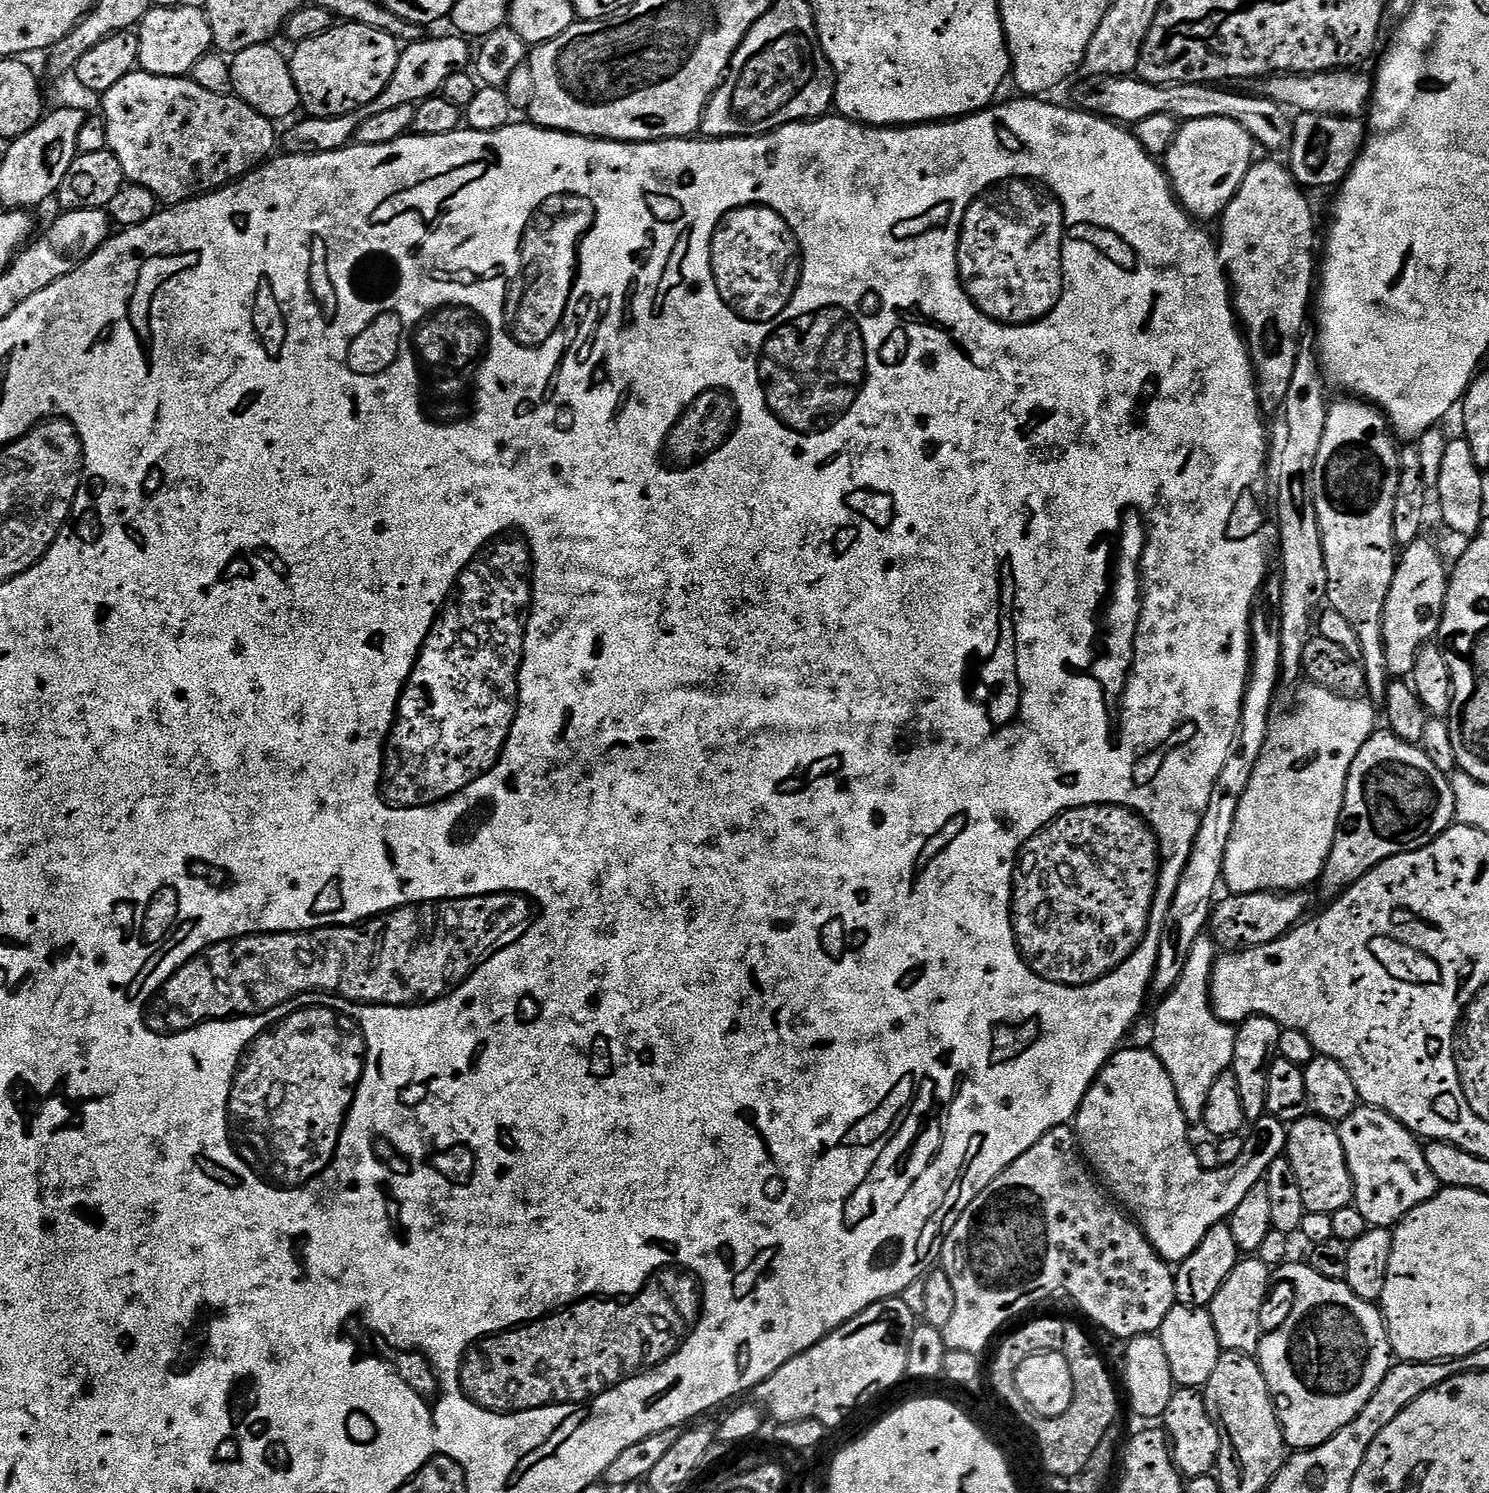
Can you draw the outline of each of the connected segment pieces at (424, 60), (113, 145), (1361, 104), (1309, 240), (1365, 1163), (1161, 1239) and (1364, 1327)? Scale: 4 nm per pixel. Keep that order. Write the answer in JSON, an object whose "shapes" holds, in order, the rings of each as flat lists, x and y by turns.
{"shapes":[[[459,34,440,36,437,40,425,38,409,43,401,51,398,66,394,70,394,78,365,108,355,112,347,112,345,116,322,116,319,118,303,118,288,132,287,151,292,154,311,154,313,152,337,152,339,148,347,148,353,143,360,124,374,114,382,114,382,110,394,110,394,106,417,105,421,100,428,100,443,89,446,78,454,73,467,69,468,59,473,59,474,52,468,49,469,41]],[[137,70,126,74,122,82,110,86,110,90,102,93,102,100,102,115,108,135,107,151,113,152,118,162,122,162,127,183,146,186,146,190,150,190,164,206,181,204,224,188,257,171,277,151,277,125,273,121,258,114,258,110,251,108,239,96,223,96,202,90,202,86,191,78,159,76]],[[1364,70,1315,72,1313,76,1273,74,1263,81,1262,94,1275,104,1283,104,1289,109,1296,108,1297,113,1317,112,1323,116,1360,118,1369,111,1374,91,1373,77,1360,71]],[[1264,160,1253,163,1252,169,1246,174,1242,186,1238,190,1236,197,1228,203,1228,207,1222,213,1222,219,1219,221,1221,236,1218,236,1218,242,1222,255,1226,261,1226,271,1230,281,1230,287,1234,297,1234,307,1239,323,1246,333,1248,350,1252,354,1252,366,1256,370,1256,382,1260,389,1260,403,1265,409,1276,408,1283,409,1286,402,1286,394,1290,394,1290,380,1294,378,1294,366,1298,362,1298,354,1302,347,1300,335,1304,332,1304,319,1308,316,1308,303,1314,300,1314,285,1318,280,1318,248,1316,252,1316,216,1312,213,1312,208,1308,205,1305,189,1301,188,1293,178,1291,171,1283,163,1275,164,1272,160]],[[1358,1106,1345,1120,1339,1121,1338,1127,1342,1138,1342,1148,1346,1150,1348,1169,1352,1174,1354,1206,1362,1214,1362,1218,1366,1218,1369,1226,1391,1229,1399,1224,1406,1214,1410,1214,1410,1210,1422,1206,1422,1202,1436,1196,1438,1182,1430,1166,1426,1166,1421,1141,1410,1129,1402,1126,1402,1122,1398,1122,1380,1108]],[[1124,1046,1117,1050,1111,1060,1104,1065,1104,1069,1096,1075,1095,1082,1090,1086,1086,1098,1080,1103,1080,1109,1076,1112,1074,1131,1079,1147,1082,1149,1083,1159,1090,1165,1091,1171,1098,1177,1099,1183,1131,1213,1136,1223,1144,1229,1144,1235,1148,1237,1156,1253,1158,1253,1163,1260,1167,1260,1169,1265,1179,1266,1183,1260,1190,1258,1190,1254,1194,1254,1194,1250,1198,1250,1202,1238,1206,1238,1206,1234,1210,1234,1210,1230,1214,1226,1225,1223,1225,1221,1231,1217,1232,1212,1238,1210,1239,1204,1242,1203,1242,1198,1246,1198,1246,1194,1250,1194,1250,1190,1254,1190,1254,1186,1261,1183,1261,1181,1267,1177,1268,1167,1270,1167,1274,1161,1281,1159,1281,1157,1285,1155,1288,1147,1288,1128,1278,1118,1265,1114,1261,1120,1255,1121,1254,1128,1256,1128,1256,1137,1254,1137,1253,1140,1249,1139,1247,1143,1245,1143,1244,1153,1238,1163,1221,1166,1217,1172,1206,1170,1198,1162,1194,1140,1188,1137,1190,1125,1188,1119,1182,1114,1182,1106,1178,1102,1178,1094,1174,1090,1174,1082,1170,1082,1170,1074,1166,1074,1166,1066,1162,1066,1162,1062,1156,1057,1156,1053,1147,1047,1144,1047,1145,1049,1128,1047,1129,1046]],[[1311,1263,1281,1264,1275,1269,1274,1276,1277,1281,1292,1284,1296,1297,1292,1300,1288,1317,1269,1336,1268,1333,1261,1335,1258,1349,1260,1369,1272,1395,1280,1429,1284,1431,1285,1445,1292,1450,1317,1448,1346,1427,1368,1405,1374,1390,1382,1386,1382,1378,1386,1378,1394,1363,1388,1325,1384,1322,1383,1311,1373,1301,1358,1298,1358,1294,1354,1294,1354,1290,1342,1280,1322,1278]]]}

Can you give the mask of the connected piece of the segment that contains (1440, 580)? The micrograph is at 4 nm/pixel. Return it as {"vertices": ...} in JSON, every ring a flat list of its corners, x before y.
{"vertices":[[1428,538,1414,541,1399,553,1394,582,1390,586,1384,611,1386,662,1393,677,1411,677,1420,651,1439,633,1446,606,1449,575,1449,565,1444,565,1439,550]]}

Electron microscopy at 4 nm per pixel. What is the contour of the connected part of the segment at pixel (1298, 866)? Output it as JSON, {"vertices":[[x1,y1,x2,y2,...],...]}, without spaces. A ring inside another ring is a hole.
{"vertices":[[1308,686,1300,696,1300,705,1271,725,1250,786,1236,811,1234,830,1230,832,1222,877,1229,893,1238,896,1255,892,1283,894,1307,889,1307,884,1315,885,1319,881,1340,830,1350,766,1354,766,1358,750,1362,750,1372,736,1376,715,1377,709,1367,699,1339,696,1325,688]]}

